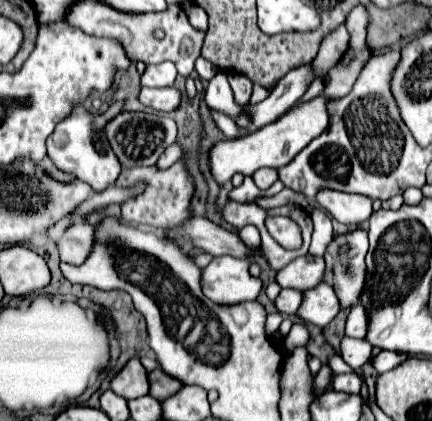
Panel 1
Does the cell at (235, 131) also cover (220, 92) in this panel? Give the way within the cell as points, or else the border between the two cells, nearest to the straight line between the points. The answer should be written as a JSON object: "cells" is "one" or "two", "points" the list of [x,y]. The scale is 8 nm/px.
{"cells":"two","points":[[211,109],[214,109],[215,111],[218,111],[234,119]]}

